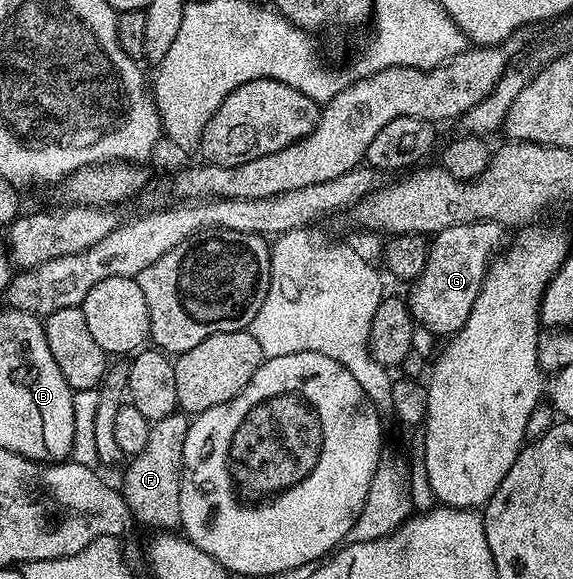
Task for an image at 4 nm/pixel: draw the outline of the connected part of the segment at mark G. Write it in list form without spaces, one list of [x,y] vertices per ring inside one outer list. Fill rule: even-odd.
[[[479,222],[451,226],[432,237],[426,266],[410,287],[414,288],[407,293],[409,309],[420,327],[422,324],[427,331],[448,338],[467,322],[467,314],[471,314],[471,306],[475,306],[475,298],[479,298],[489,265],[495,254],[502,251],[501,232],[500,224]]]

